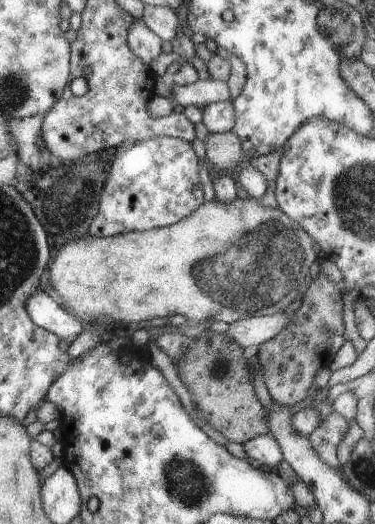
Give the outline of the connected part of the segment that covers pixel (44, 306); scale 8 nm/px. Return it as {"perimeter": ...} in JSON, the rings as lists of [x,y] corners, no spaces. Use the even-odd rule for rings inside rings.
{"perimeter":[[[40,288],[23,302],[23,308],[27,318],[35,326],[55,334],[65,342],[74,342],[75,337],[85,328],[80,320],[73,318],[65,308],[61,308],[61,305]]]}

